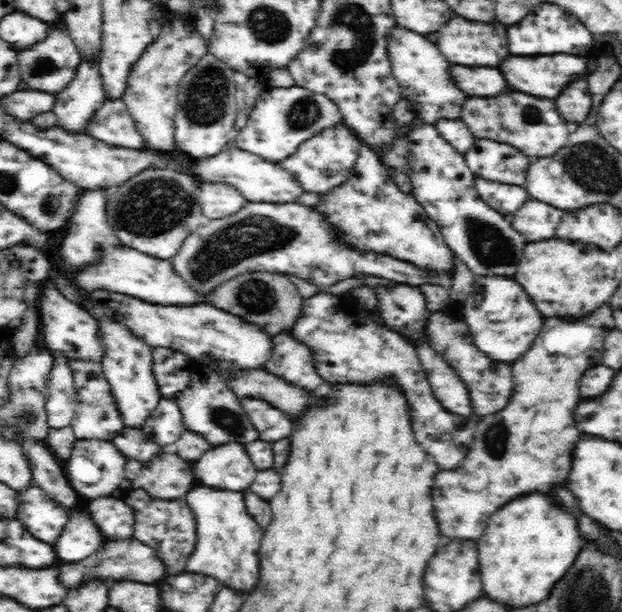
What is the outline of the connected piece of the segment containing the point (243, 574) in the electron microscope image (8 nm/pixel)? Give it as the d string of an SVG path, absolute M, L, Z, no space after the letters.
M200 486L188 492L183 499L192 508L196 518L196 530L198 530L196 550L192 552L184 570L196 572L196 574L208 574L220 580L224 586L250 592L252 586L256 586L256 578L260 578L258 548L264 536L264 530L256 524L256 520L248 516L242 492L214 490L214 488Z

